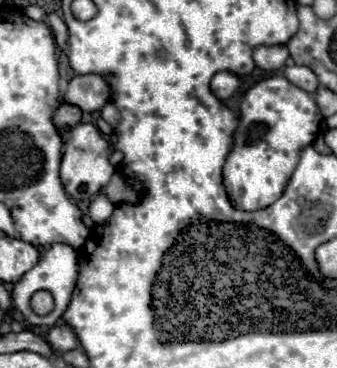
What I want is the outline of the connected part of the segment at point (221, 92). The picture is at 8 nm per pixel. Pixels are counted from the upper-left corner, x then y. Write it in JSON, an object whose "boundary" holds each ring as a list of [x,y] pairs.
{"boundary":[[[220,71],[212,77],[210,81],[210,89],[212,93],[218,97],[218,99],[228,99],[230,95],[236,93],[238,89],[238,77],[234,73],[228,73],[228,71]]]}

